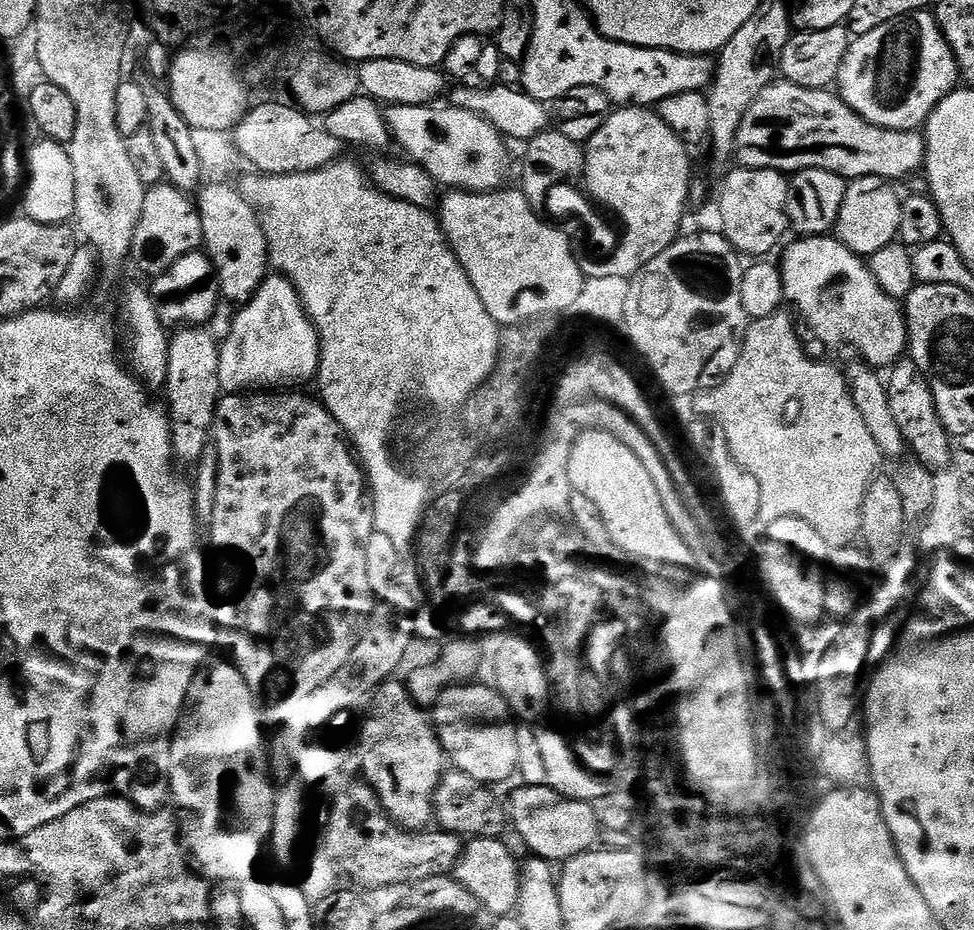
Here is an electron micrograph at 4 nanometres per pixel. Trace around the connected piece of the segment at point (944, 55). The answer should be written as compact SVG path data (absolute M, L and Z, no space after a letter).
M931 11L912 12L897 20L870 30L870 34L855 37L849 43L848 52L841 64L838 77L838 95L850 105L863 120L890 130L911 132L928 123L928 116L953 91L958 84L956 59L940 33L935 15Z

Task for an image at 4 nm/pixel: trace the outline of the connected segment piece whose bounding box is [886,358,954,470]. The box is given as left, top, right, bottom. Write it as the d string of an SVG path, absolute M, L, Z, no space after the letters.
M910 358L901 359L887 373L886 383L891 412L898 422L904 435L904 443L910 449L911 455L929 470L947 469L954 456L954 444L938 418L934 394L918 366Z

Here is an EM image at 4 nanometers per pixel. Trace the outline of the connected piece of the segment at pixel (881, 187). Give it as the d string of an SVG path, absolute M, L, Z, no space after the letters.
M863 176L848 184L834 232L851 252L867 258L882 250L882 246L890 246L899 237L902 196L892 188L895 187L889 181L877 176Z

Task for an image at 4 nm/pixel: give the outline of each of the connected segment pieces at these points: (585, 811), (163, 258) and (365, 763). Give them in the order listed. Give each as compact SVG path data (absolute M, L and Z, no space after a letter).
M547 784L519 787L512 792L510 820L514 828L520 831L525 846L532 851L529 853L541 860L563 862L597 847L602 829L601 813L589 801L566 798Z
M170 183L151 185L145 191L142 214L134 230L134 242L130 253L131 263L136 263L148 278L162 275L178 258L197 251L203 245L202 218L196 208L196 200L189 193Z
M400 678L380 685L371 708L358 743L363 779L375 789L396 823L409 830L427 829L434 820L436 791L446 771L446 753L433 721L412 699L407 683Z

